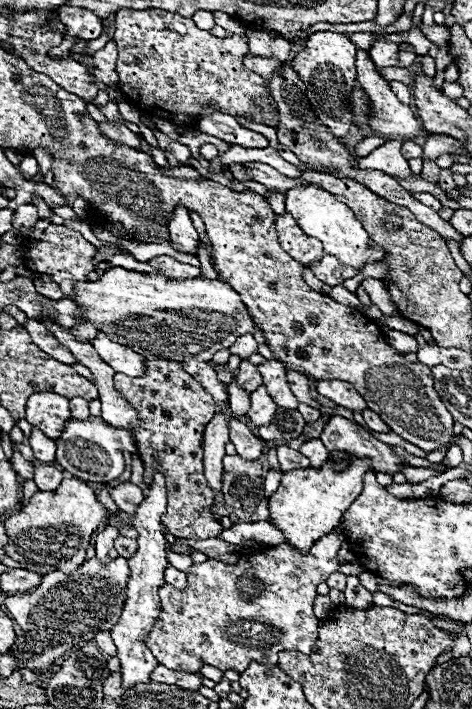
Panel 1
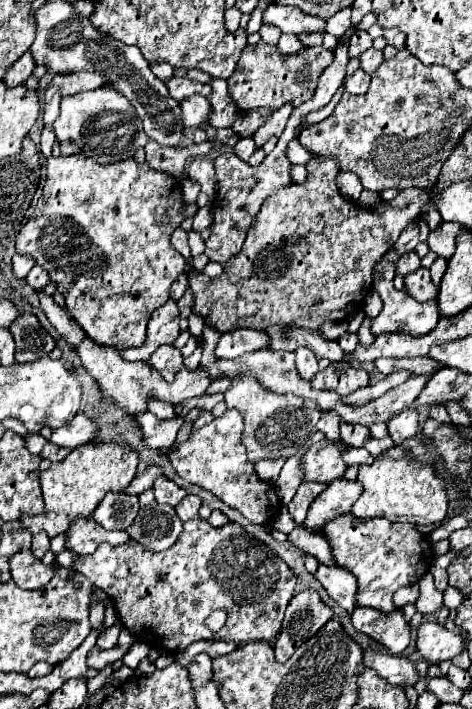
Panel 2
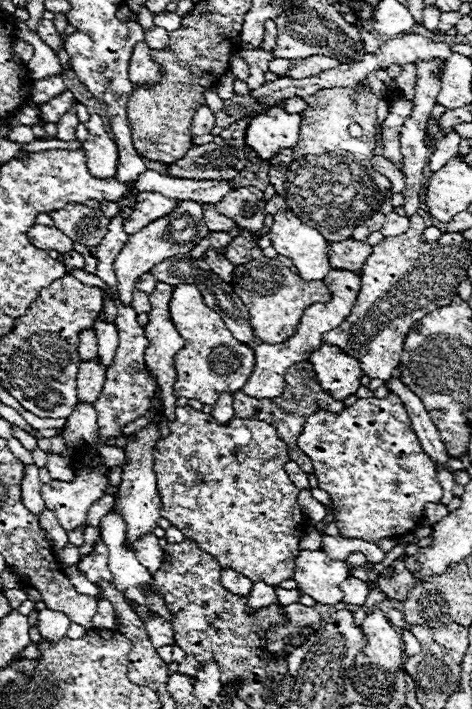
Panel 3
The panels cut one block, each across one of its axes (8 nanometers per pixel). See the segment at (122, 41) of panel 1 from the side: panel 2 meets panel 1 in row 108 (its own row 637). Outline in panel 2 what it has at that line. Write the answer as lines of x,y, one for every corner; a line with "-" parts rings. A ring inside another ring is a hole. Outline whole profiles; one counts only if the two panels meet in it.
190,518
184,522
182,534
178,542
164,552
146,550
140,542
126,542
122,546
100,544
94,554
78,556
74,560
74,570
84,574
96,588
104,590
116,606
118,618
124,626
138,626
142,628
140,638
154,648
164,648
166,652
182,652
196,640
210,640
218,638
224,642
270,642
278,636
282,626
284,610
294,596
296,576
288,568
288,564
276,556
264,542
256,540
238,524
226,524
222,528
210,526
208,520
-
214,610
226,612
226,624
218,634
206,626
206,618

